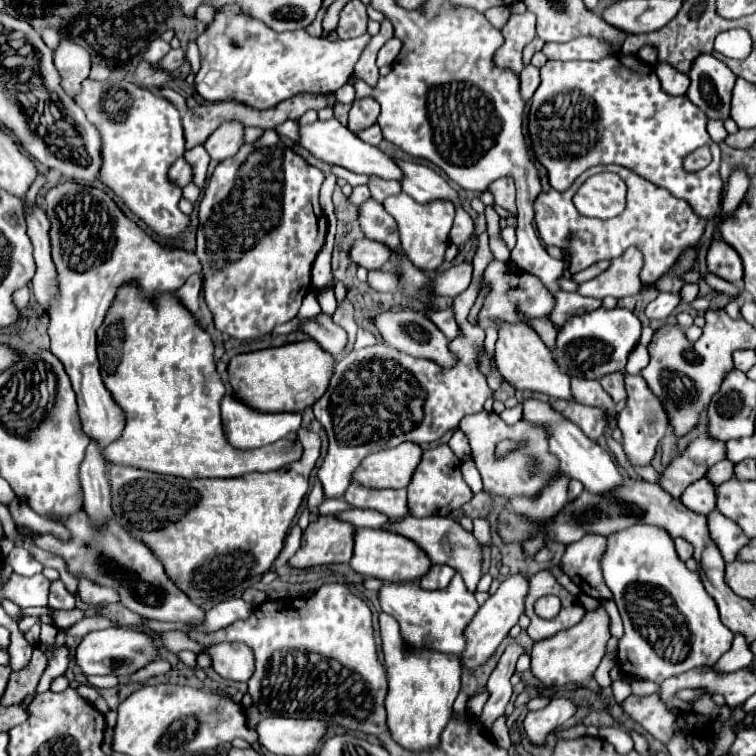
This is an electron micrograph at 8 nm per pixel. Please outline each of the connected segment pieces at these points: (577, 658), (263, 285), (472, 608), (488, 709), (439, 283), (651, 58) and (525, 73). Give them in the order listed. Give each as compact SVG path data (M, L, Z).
M602 605L594 611L586 611L578 625L564 629L544 641L534 643L532 649L532 673L536 675L542 687L564 687L566 683L574 683L578 687L588 687L600 691L598 683L594 681L594 671L600 665L602 657L606 655L606 643L610 639L610 617Z
M266 129L258 141L244 143L234 157L228 157L228 159L218 163L218 167L214 169L212 179L210 179L206 191L204 191L200 207L198 207L200 227L198 227L198 243L196 243L196 257L200 259L200 263L204 267L204 299L206 299L208 309L212 311L214 325L216 325L218 331L228 333L230 337L236 337L236 339L256 339L256 337L272 333L272 329L276 325L288 323L290 319L294 319L298 315L300 303L302 303L304 295L310 289L310 267L312 267L312 261L314 261L316 253L320 251L320 247L324 245L324 229L320 229L318 217L316 217L314 207L312 207L312 193L318 193L322 183L324 183L324 173L320 169L308 165L298 153L294 153L290 147L286 147L280 141L278 133L272 131L272 129Z
M456 571L450 585L442 591L424 591L418 583L388 583L384 581L378 589L378 601L384 613L392 615L402 629L402 637L406 643L412 643L414 647L424 647L428 641L428 647L444 653L460 655L466 647L464 629L472 621L472 617L478 611L478 603L474 599L474 593L468 593L464 589L462 575Z
M508 645L504 655L500 657L498 667L492 671L486 689L490 693L484 711L480 715L480 725L486 729L492 729L492 723L504 713L510 697L512 697L512 685L510 685L510 677L514 675L516 669L516 659L524 653L524 649L520 645Z
M470 263L452 265L446 273L434 277L434 289L442 297L446 297L446 295L456 297L468 289L470 277L472 277L472 265Z
M645 45L638 51L637 56L642 62L649 65L655 65L658 62L655 61L657 60L657 54L658 52L656 51L656 49L654 49L654 47Z
M526 65L522 69L522 73L520 73L520 93L522 93L522 97L526 101L530 101L532 95L534 95L534 91L538 89L538 85L540 85L540 73L538 73L538 69L534 65Z

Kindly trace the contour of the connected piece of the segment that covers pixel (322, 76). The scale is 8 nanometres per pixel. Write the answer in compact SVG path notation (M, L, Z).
M220 9L216 13L216 19L208 29L198 37L198 47L202 55L202 69L196 75L194 89L196 93L212 103L224 101L224 99L234 99L244 105L256 107L256 109L270 109L276 107L280 101L290 99L298 93L314 93L314 95L328 95L338 91L354 71L354 65L370 41L370 35L358 37L358 39L348 39L348 41L338 41L332 43L324 37L312 37L306 31L286 31L286 33L276 33L268 29L262 21L244 17L240 9Z

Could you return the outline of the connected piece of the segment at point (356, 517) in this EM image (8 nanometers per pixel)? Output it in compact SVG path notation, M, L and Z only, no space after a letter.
M346 509L336 513L334 517L340 517L342 521L354 527L372 527L372 529L380 529L388 521L388 517L384 517L382 513L378 515L376 511L362 511L362 509Z

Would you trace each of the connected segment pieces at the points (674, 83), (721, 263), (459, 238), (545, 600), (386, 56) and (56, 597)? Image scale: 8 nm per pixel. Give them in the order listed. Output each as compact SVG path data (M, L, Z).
M658 63L656 73L662 81L662 89L670 95L684 95L688 89L688 77L682 75L680 71L672 69L668 63Z
M722 239L712 241L706 259L708 259L710 273L714 273L714 275L718 275L730 283L742 281L742 277L744 277L742 259L726 241L722 241Z
M456 209L456 219L454 219L454 227L452 227L450 235L452 235L450 241L454 245L462 245L462 243L472 239L472 235L474 235L474 221L472 221L472 217L464 209Z
M554 595L542 597L535 603L535 612L542 618L552 619L556 617L558 611L560 611L560 599Z
M396 37L388 39L388 41L384 43L384 47L382 47L380 51L378 51L378 59L376 59L376 65L378 65L378 67L384 67L384 65L390 65L390 63L394 61L394 57L398 55L400 47L402 47L400 39L396 39Z
M54 581L52 585L50 585L50 599L48 599L48 607L50 607L50 603L58 603L58 601L66 601L64 603L64 607L60 607L60 609L66 609L66 611L70 611L70 609L74 609L74 597L64 589L64 583L62 581Z

